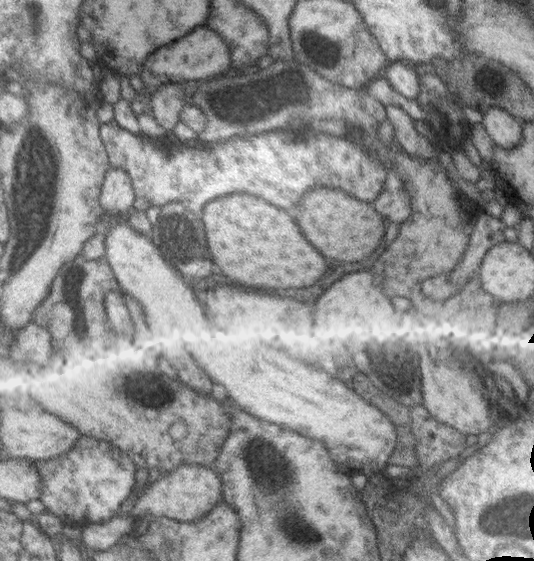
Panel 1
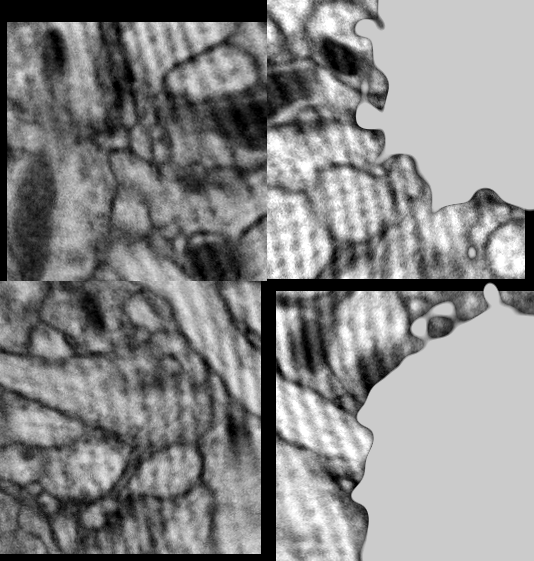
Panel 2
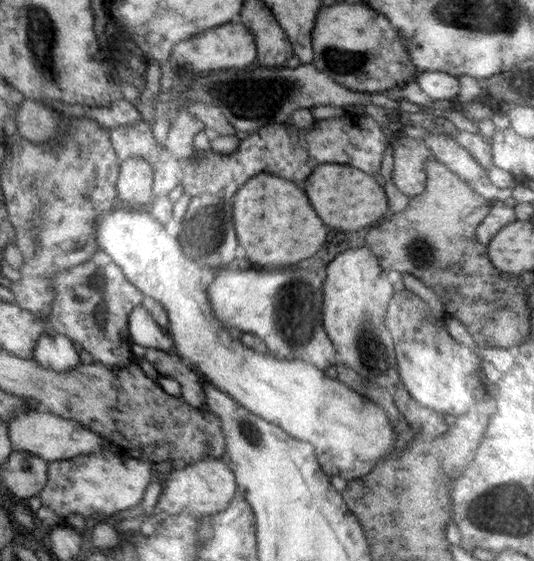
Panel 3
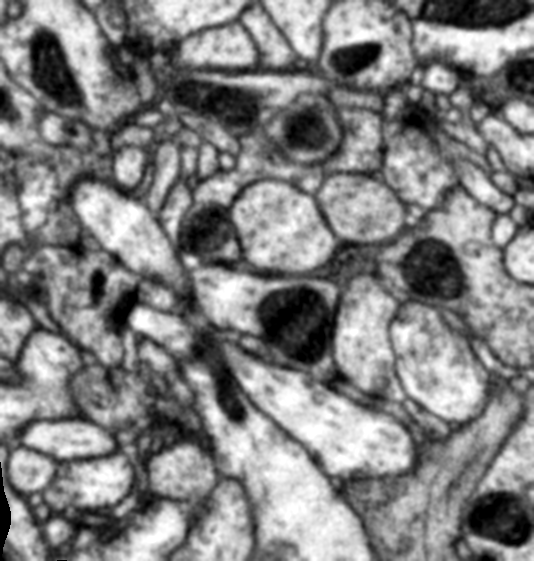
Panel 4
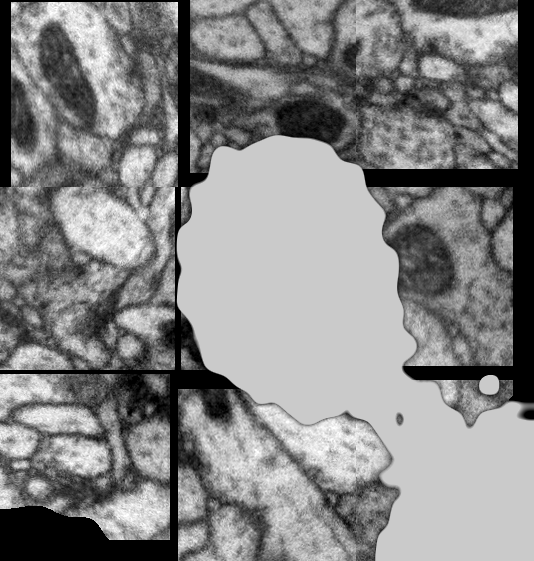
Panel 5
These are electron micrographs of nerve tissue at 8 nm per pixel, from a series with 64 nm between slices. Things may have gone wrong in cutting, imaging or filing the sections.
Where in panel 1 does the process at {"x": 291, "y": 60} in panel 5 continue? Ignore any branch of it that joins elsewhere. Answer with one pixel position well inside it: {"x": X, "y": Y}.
{"x": 246, "y": 33}

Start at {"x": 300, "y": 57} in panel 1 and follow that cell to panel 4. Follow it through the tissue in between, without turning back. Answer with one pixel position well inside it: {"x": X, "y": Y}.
{"x": 368, "y": 42}

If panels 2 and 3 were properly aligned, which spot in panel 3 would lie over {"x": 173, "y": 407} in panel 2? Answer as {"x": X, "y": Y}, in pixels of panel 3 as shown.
{"x": 185, "y": 427}

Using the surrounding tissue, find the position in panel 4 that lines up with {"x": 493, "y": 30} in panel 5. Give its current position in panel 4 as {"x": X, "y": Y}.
{"x": 497, "y": 41}

